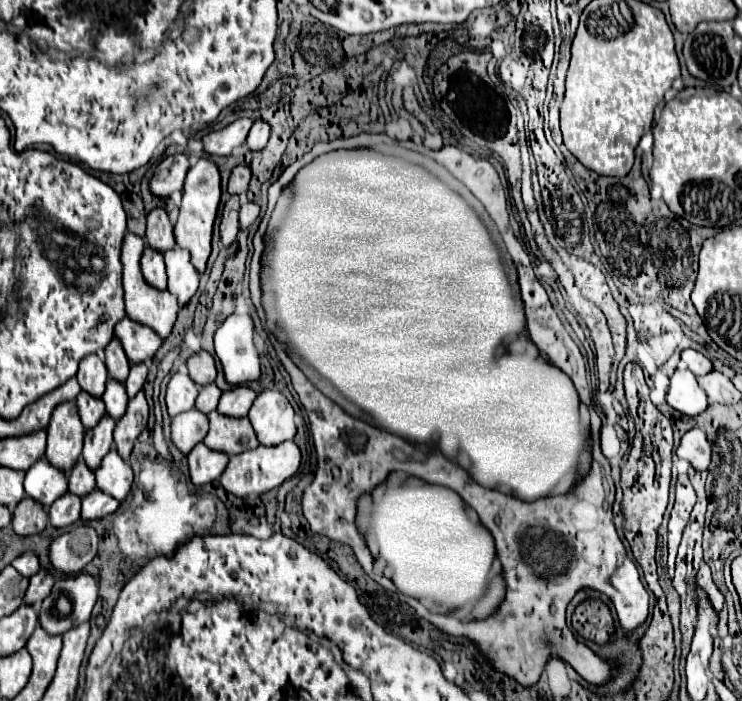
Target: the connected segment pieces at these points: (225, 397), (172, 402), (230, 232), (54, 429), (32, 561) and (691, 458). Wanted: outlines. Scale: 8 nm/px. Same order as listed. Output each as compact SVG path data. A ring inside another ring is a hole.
M236 386L230 388L228 392L222 394L220 404L218 404L218 412L222 416L230 416L230 418L244 418L252 406L256 398L256 392L250 390L248 386Z
M176 372L170 378L168 390L166 390L166 408L170 418L194 408L196 396L198 396L198 388L194 382L190 382L190 376Z
M230 196L230 200L224 204L224 212L222 212L222 220L220 220L220 246L222 248L230 248L230 244L236 240L238 208L240 208L238 196Z
M76 402L60 404L54 410L46 432L48 432L48 448L46 448L48 462L58 470L68 472L80 458L84 438L84 428L78 418Z
M26 552L26 554L18 556L18 558L12 562L12 566L18 570L18 574L22 574L22 576L26 576L26 578L34 576L34 574L40 570L38 556L32 554L32 552Z
M700 428L688 430L682 436L680 446L676 448L676 456L688 460L696 472L708 470L708 464L710 464L710 442L708 442L706 434Z

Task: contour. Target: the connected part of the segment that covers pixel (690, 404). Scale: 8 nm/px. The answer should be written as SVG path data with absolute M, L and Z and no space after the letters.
M678 368L670 376L670 388L668 388L668 394L666 394L666 402L674 410L678 410L680 414L686 414L686 416L698 416L708 406L706 394L698 386L696 376L686 368Z

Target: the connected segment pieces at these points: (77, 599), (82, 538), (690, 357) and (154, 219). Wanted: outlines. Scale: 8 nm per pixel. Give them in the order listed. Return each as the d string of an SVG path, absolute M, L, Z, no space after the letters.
M90 574L68 576L64 580L60 578L60 580L56 580L50 596L42 602L42 606L38 610L38 626L42 630L46 630L46 634L50 634L50 636L62 636L72 626L78 626L78 624L90 620L90 612L92 612L96 600L98 600L98 582Z
M78 526L50 544L50 564L54 572L60 574L78 574L98 550L98 536L94 528Z
M686 348L686 350L682 350L682 354L680 354L680 358L684 360L684 364L696 374L696 376L702 376L702 374L708 374L710 370L712 370L712 362L704 356L704 354L700 354L700 352L696 352L696 350L692 350L692 348Z
M156 208L148 214L148 224L146 224L146 244L154 250L160 250L162 254L166 250L172 250L176 246L174 242L174 232L172 224L168 220L168 214L164 208Z

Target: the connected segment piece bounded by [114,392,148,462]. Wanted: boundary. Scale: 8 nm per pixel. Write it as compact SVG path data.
M140 392L140 394L136 394L136 398L132 398L128 402L126 414L116 422L116 428L114 428L116 452L126 462L132 454L132 446L134 446L136 438L146 428L146 424L148 424L148 402L144 398L144 392Z

